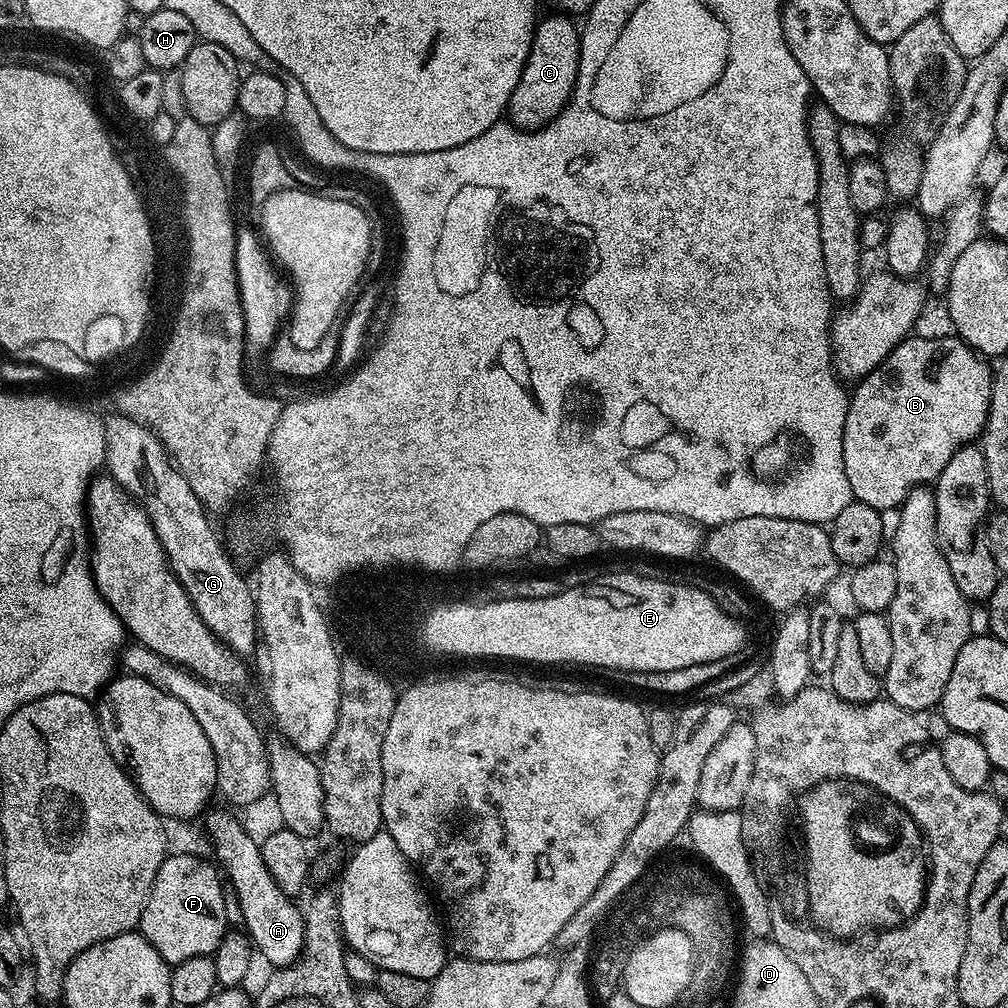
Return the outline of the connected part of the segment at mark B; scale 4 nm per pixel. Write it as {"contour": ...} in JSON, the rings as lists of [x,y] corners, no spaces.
{"contour":[[[912,334],[863,377],[856,389],[851,389],[842,434],[842,462],[853,500],[881,510],[899,509],[912,488],[931,485],[957,450],[983,433],[992,397],[993,369],[988,364],[985,357],[955,334],[942,338]]]}

